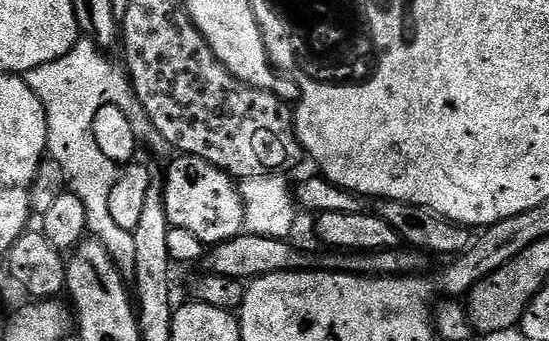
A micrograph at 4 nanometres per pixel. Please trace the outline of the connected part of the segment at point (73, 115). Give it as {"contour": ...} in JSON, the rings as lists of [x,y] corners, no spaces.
{"contour":[[[80,39],[60,59],[52,59],[52,63],[44,63],[44,67],[36,67],[24,74],[28,87],[40,99],[46,112],[48,123],[48,139],[46,147],[49,160],[60,163],[60,171],[64,171],[69,192],[74,193],[84,203],[84,211],[88,214],[86,228],[89,236],[98,241],[112,255],[116,267],[122,272],[123,281],[134,281],[136,271],[136,239],[133,232],[121,229],[108,215],[108,198],[112,196],[112,187],[116,187],[116,179],[120,167],[100,151],[96,143],[96,135],[92,135],[92,122],[96,119],[96,111],[105,105],[115,105],[128,115],[128,123],[132,123],[132,131],[136,131],[139,142],[143,146],[151,145],[156,152],[167,152],[165,139],[156,131],[156,127],[148,119],[140,99],[134,94],[134,86],[124,72],[121,64],[113,65],[107,54],[99,49],[96,42]]]}

